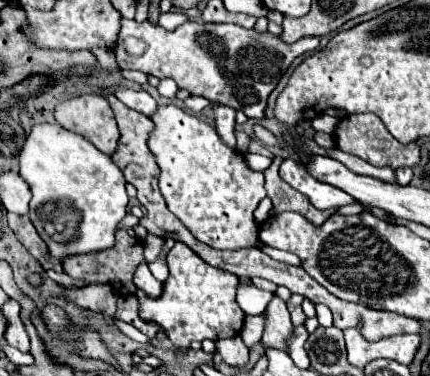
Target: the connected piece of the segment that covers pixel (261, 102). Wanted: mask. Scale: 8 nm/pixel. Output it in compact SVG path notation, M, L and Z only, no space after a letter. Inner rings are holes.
M123 19L121 21L121 31L119 31L119 41L115 47L115 57L121 69L137 69L151 73L159 79L173 79L181 89L187 89L191 95L201 95L209 101L219 101L223 105L229 105L233 109L243 111L247 117L261 119L267 97L279 83L281 75L287 71L291 61L309 49L315 49L319 45L319 37L305 37L299 39L293 45L285 45L277 35L271 33L255 33L253 29L243 29L233 23L203 23L203 21L187 21L179 25L175 31L167 31L161 25L153 25L149 19L143 23L137 23L135 19ZM129 39L141 41L143 51L127 51L125 45Z

